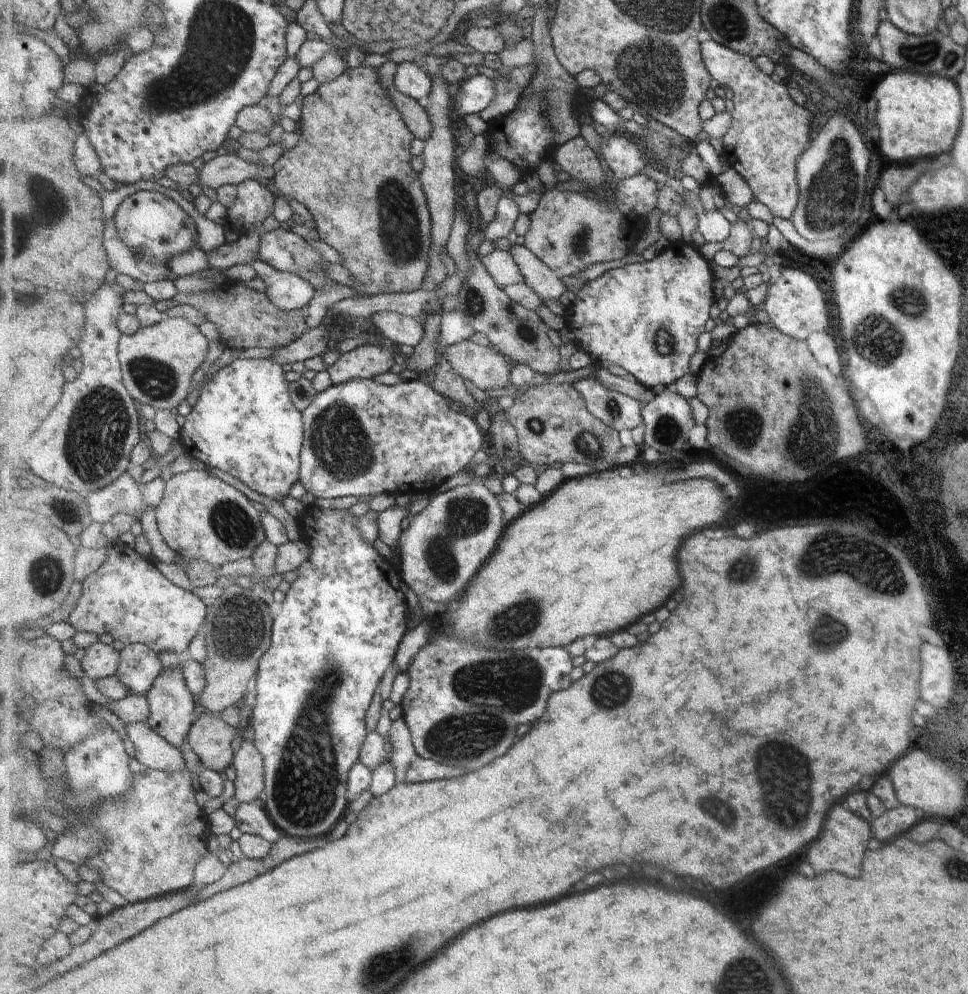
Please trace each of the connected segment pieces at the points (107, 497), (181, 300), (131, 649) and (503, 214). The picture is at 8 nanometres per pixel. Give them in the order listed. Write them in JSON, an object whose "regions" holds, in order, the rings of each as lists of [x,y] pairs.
{"regions":[[[[125,473],[109,486],[88,495],[86,499],[90,504],[93,523],[104,525],[119,513],[130,515],[140,523],[147,508],[140,487],[131,477],[131,473]]],[[[234,282],[225,289],[214,290],[212,292],[199,292],[199,294],[189,294],[179,292],[171,302],[155,302],[155,306],[161,311],[173,308],[175,304],[185,304],[201,310],[207,321],[211,321],[217,327],[221,340],[227,346],[234,349],[251,349],[262,347],[265,349],[277,349],[289,346],[308,332],[305,324],[305,311],[295,310],[294,312],[283,311],[275,306],[269,299],[266,292],[253,290],[245,286],[244,282]]],[[[143,643],[125,646],[120,652],[116,674],[133,695],[147,695],[161,676],[159,653]]],[[[505,187],[503,189],[503,194],[497,205],[496,217],[492,223],[487,225],[485,231],[486,240],[490,243],[501,240],[501,238],[507,238],[513,232],[517,216],[520,213],[517,204],[511,198],[513,190],[508,190]]]]}

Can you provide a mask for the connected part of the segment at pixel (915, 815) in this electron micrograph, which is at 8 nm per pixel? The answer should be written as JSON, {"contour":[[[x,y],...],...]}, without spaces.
{"contour":[[[900,804],[897,808],[885,809],[881,816],[874,817],[870,822],[870,831],[874,838],[883,843],[901,836],[917,820],[919,820],[919,813],[914,808]]]}

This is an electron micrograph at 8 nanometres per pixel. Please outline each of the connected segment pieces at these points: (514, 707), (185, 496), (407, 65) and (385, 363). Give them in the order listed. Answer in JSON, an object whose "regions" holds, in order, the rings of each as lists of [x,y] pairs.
{"regions":[[[[435,635],[415,655],[408,669],[410,685],[400,704],[402,715],[421,757],[444,765],[479,770],[507,754],[507,748],[517,740],[517,726],[537,722],[547,712],[547,702],[553,693],[571,688],[571,670],[573,658],[564,647],[499,652],[460,639]]],[[[206,470],[177,473],[171,480],[166,482],[163,500],[156,507],[160,532],[166,543],[179,556],[207,561],[220,568],[227,562],[252,557],[255,550],[258,550],[258,547],[266,542],[260,513],[245,494],[241,494],[237,488],[229,486],[221,478]]],[[[403,62],[398,66],[395,86],[403,94],[419,100],[423,96],[430,97],[433,90],[433,78],[426,73],[420,62]]],[[[365,344],[349,353],[343,353],[338,361],[328,366],[332,385],[343,385],[356,379],[372,379],[381,376],[383,372],[397,370],[394,352],[389,352],[381,346]]]]}

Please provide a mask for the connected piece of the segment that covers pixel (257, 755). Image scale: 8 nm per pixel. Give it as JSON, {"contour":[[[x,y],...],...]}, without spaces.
{"contour":[[[242,741],[234,756],[233,797],[239,803],[261,802],[266,787],[264,758],[252,741]]]}

